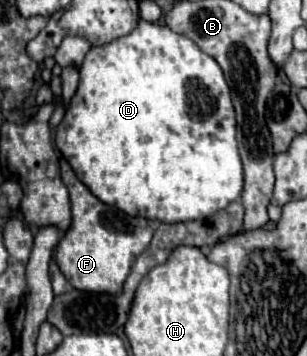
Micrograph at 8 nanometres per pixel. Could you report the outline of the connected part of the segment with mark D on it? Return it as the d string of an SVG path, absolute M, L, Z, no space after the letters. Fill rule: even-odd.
M140 20L138 26L130 34L116 38L108 44L94 46L86 54L86 58L80 66L78 90L72 96L72 102L66 110L64 120L56 128L56 140L54 142L60 150L60 154L64 156L64 160L72 166L76 176L88 186L88 190L96 198L100 198L104 204L116 206L118 210L122 210L126 214L132 214L132 216L142 216L142 218L160 220L160 222L198 220L198 218L208 218L208 216L216 214L218 210L224 210L224 206L238 200L242 194L242 182L244 180L242 180L242 160L240 160L238 142L236 142L236 114L234 114L234 106L230 100L230 88L224 80L222 68L218 66L218 62L212 56L204 54L190 38L170 30L164 24Z

